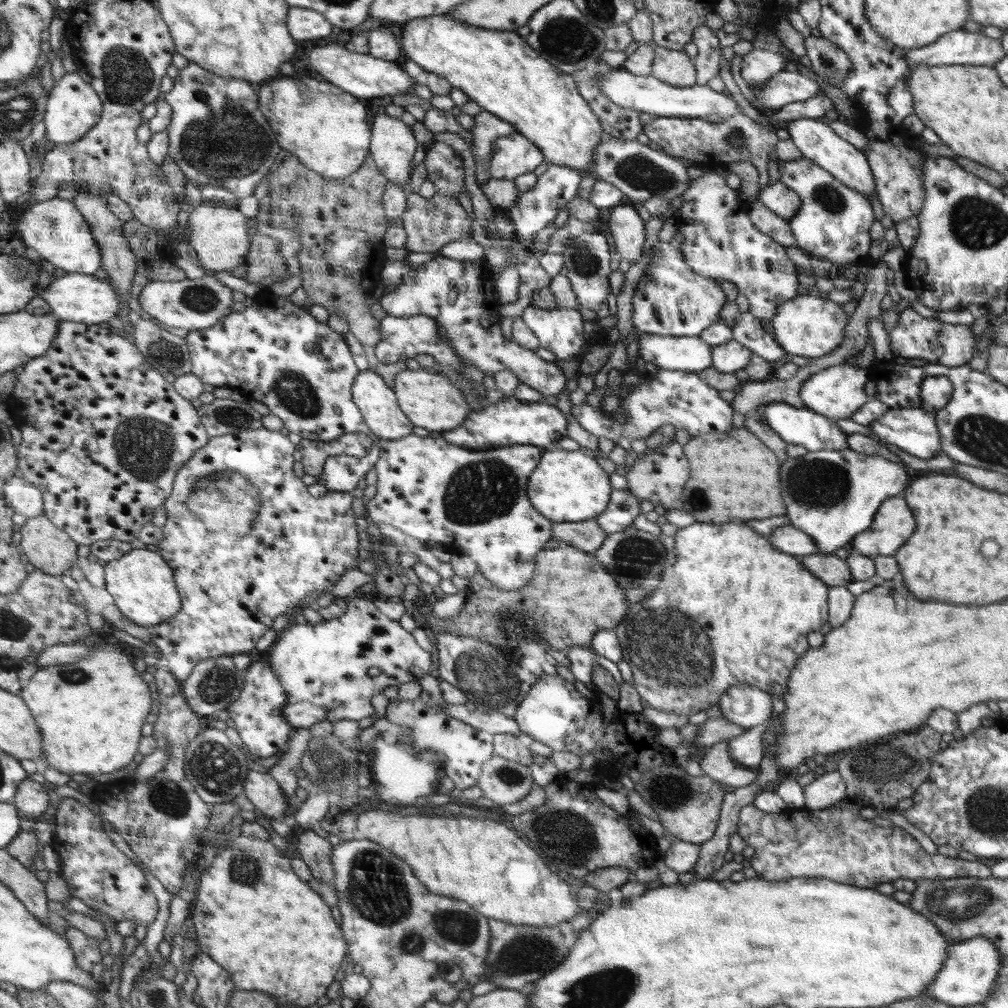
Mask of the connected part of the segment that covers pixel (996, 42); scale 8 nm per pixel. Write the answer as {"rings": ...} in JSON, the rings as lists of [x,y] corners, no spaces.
{"rings":[[[964,29],[949,32],[948,35],[942,36],[932,44],[926,44],[924,47],[906,49],[906,63],[909,68],[913,69],[918,65],[940,66],[940,65],[989,65],[993,66],[1007,56],[1002,41],[1000,39],[992,39],[982,33],[969,32]]]}

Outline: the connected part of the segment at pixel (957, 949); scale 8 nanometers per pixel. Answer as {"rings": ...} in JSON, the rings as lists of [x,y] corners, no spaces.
{"rings":[[[978,936],[949,947],[948,958],[942,964],[937,979],[929,988],[922,992],[922,996],[934,997],[954,1007],[965,1007],[985,1002],[997,986],[998,972],[1001,972],[1004,960],[998,951],[996,943],[986,936]]]}

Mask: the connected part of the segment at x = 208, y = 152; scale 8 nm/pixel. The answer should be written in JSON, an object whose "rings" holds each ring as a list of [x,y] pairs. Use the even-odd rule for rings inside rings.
{"rings":[[[191,61],[187,67],[181,70],[181,73],[174,79],[175,85],[173,89],[166,94],[167,101],[174,107],[174,116],[172,124],[169,126],[168,131],[170,131],[171,136],[171,152],[170,155],[172,158],[178,162],[179,166],[184,170],[184,173],[187,175],[188,179],[191,179],[199,188],[206,187],[209,185],[224,186],[228,190],[236,193],[239,199],[246,198],[246,196],[252,196],[256,186],[266,178],[266,174],[270,172],[270,166],[274,164],[276,156],[280,154],[281,146],[278,146],[276,141],[276,135],[273,131],[272,126],[269,124],[269,121],[266,118],[262,118],[260,104],[258,104],[258,94],[256,87],[250,82],[244,79],[237,79],[234,77],[224,77],[202,67],[202,65]]]}

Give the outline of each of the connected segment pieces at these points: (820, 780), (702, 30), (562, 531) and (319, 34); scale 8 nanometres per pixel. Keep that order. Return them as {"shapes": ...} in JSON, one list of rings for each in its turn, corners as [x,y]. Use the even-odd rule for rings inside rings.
{"shapes":[[[[838,771],[820,772],[812,782],[803,788],[805,807],[825,809],[838,803],[846,796],[846,784]]],[[[707,25],[698,26],[692,34],[692,42],[698,48],[698,54],[692,62],[696,66],[696,85],[706,85],[714,74],[720,72],[722,47],[713,32]]],[[[596,519],[554,524],[554,540],[564,540],[568,545],[584,552],[596,552],[607,535]]],[[[294,7],[288,14],[288,27],[294,40],[316,40],[332,34],[331,22],[328,22],[320,12]]]]}

